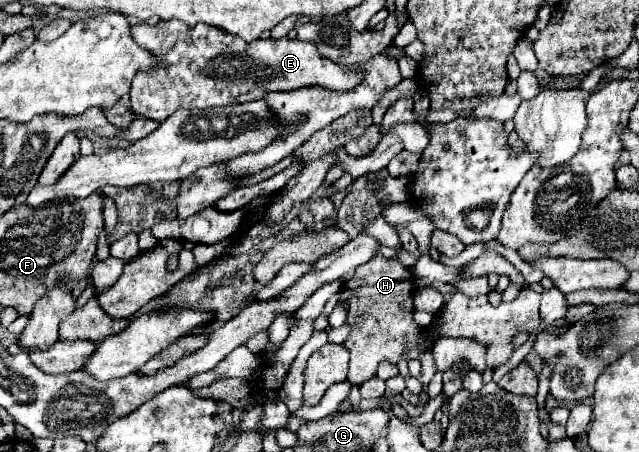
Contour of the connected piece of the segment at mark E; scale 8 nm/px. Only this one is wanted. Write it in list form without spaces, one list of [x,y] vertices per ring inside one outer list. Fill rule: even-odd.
[[[160,21],[158,25],[134,25],[132,35],[136,43],[146,47],[152,55],[162,59],[160,67],[152,73],[138,73],[134,77],[130,99],[132,109],[136,115],[164,121],[168,115],[172,115],[176,109],[206,109],[206,107],[218,107],[218,105],[234,105],[234,103],[248,103],[264,99],[270,91],[294,91],[302,87],[324,87],[330,91],[350,91],[358,83],[362,83],[364,73],[360,69],[350,69],[332,63],[330,59],[322,57],[312,41],[300,41],[300,39],[254,39],[246,43],[244,39],[232,37],[226,31],[220,31],[218,27],[210,27],[206,23],[196,23],[194,27],[188,27],[182,21]]]

